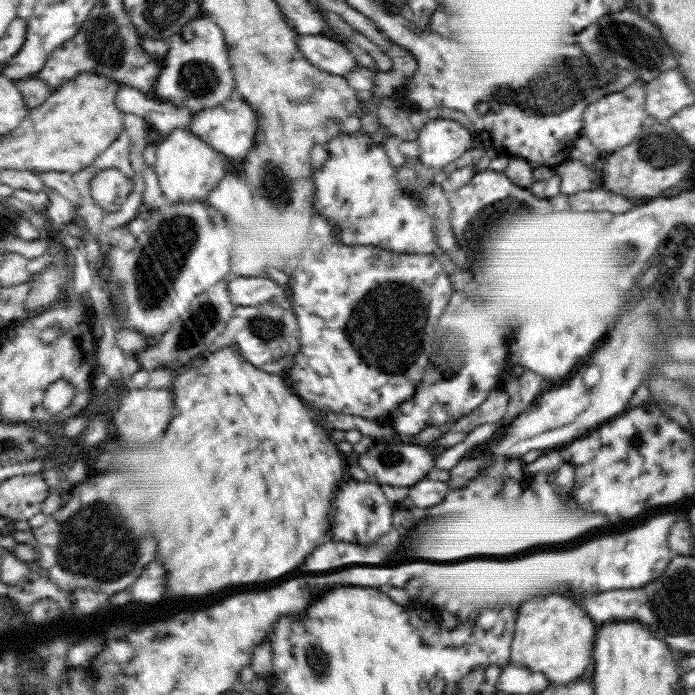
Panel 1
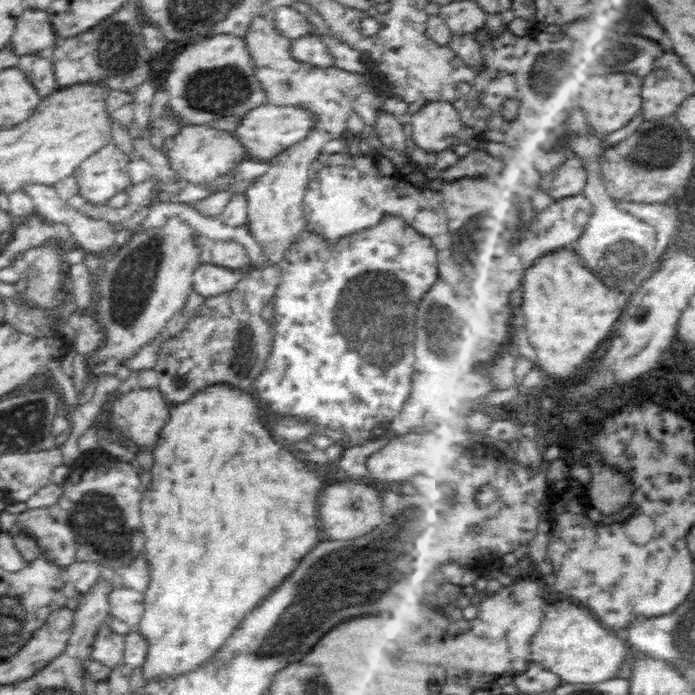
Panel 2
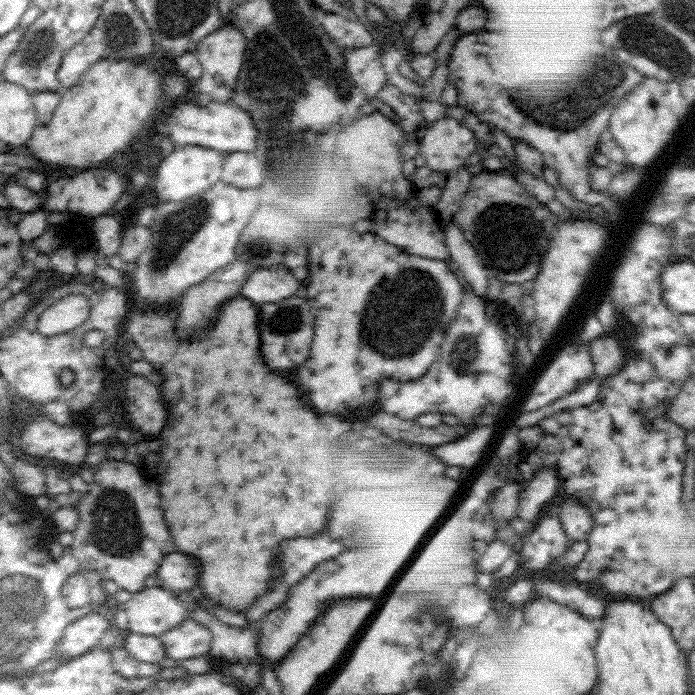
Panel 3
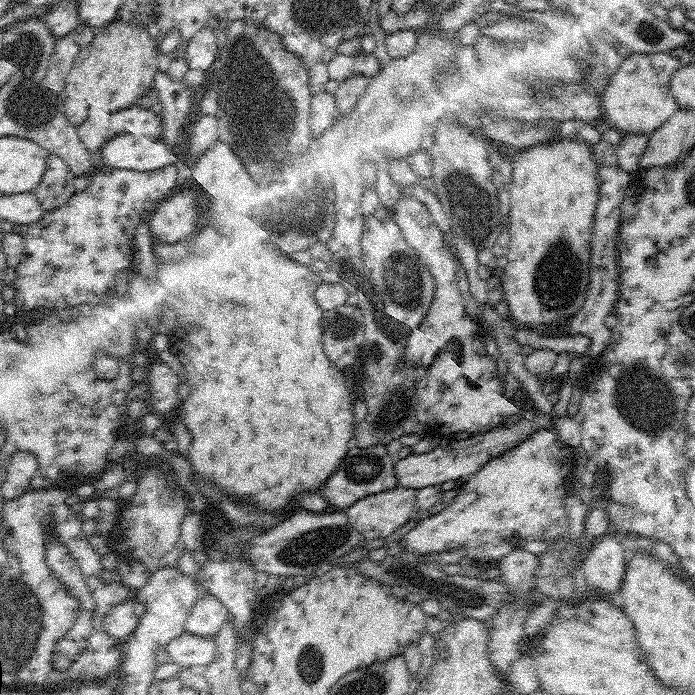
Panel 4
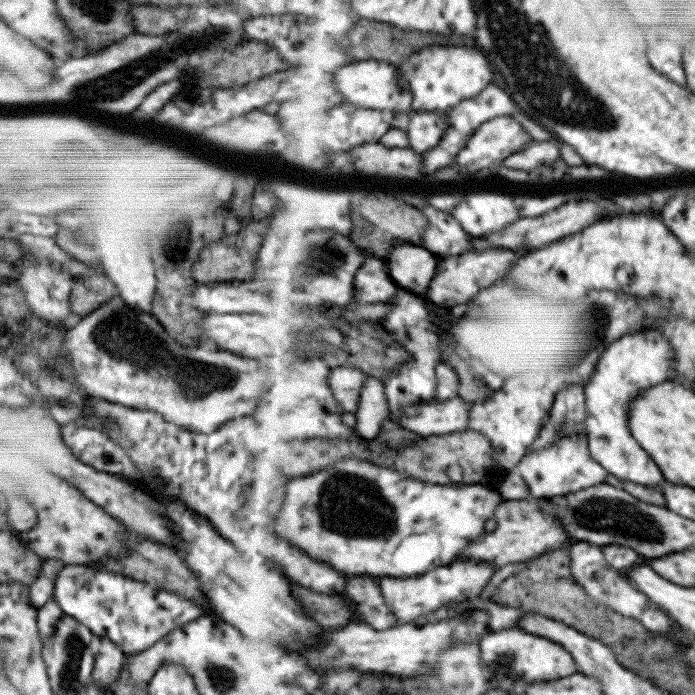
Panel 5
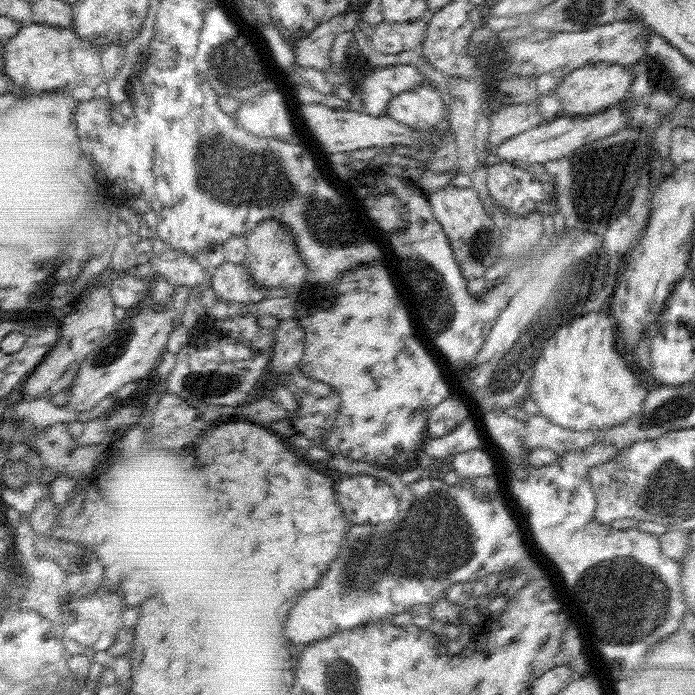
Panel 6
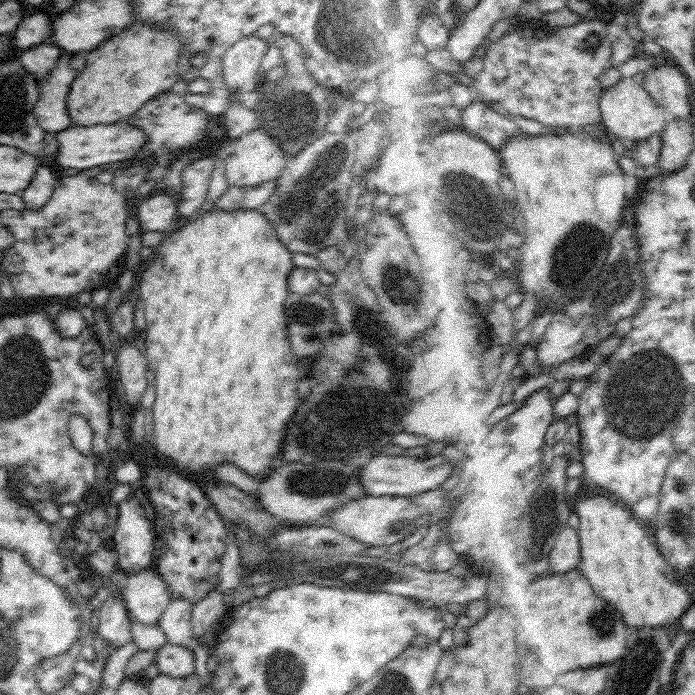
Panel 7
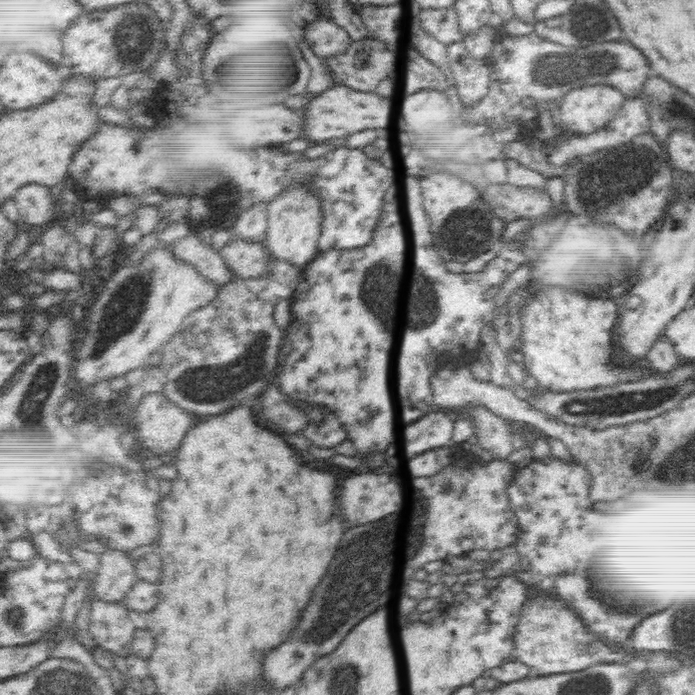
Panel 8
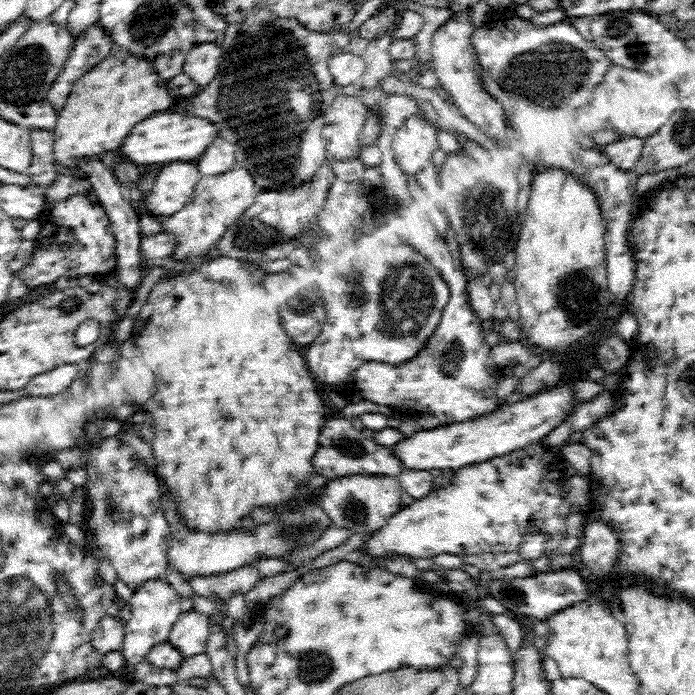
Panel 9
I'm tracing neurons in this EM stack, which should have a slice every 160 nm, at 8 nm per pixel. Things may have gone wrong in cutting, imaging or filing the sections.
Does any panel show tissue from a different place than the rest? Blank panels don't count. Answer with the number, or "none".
5

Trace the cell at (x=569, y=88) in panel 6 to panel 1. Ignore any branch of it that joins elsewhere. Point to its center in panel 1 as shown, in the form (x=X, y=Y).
(x=610, y=122)

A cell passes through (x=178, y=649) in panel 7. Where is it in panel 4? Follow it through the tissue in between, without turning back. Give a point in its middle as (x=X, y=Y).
(x=189, y=651)

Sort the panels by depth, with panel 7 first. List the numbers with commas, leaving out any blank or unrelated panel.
7, 4, 9, 3, 1, 2, 8, 6

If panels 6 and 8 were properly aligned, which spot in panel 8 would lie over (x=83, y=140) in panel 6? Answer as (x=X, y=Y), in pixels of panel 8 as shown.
(x=66, y=150)

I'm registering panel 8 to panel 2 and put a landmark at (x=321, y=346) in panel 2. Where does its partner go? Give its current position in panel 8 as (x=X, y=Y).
(x=343, y=332)

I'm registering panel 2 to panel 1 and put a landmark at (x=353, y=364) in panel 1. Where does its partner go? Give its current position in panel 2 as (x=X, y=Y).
(x=341, y=360)

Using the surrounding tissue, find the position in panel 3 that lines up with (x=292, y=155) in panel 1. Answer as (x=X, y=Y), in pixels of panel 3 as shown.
(x=309, y=149)

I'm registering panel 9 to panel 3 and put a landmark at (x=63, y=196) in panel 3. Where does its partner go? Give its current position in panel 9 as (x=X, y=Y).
(x=65, y=205)

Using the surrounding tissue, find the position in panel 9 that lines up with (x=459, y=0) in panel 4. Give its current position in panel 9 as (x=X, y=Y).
(x=482, y=4)

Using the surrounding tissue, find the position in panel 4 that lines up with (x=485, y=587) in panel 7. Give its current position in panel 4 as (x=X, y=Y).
(x=473, y=586)

